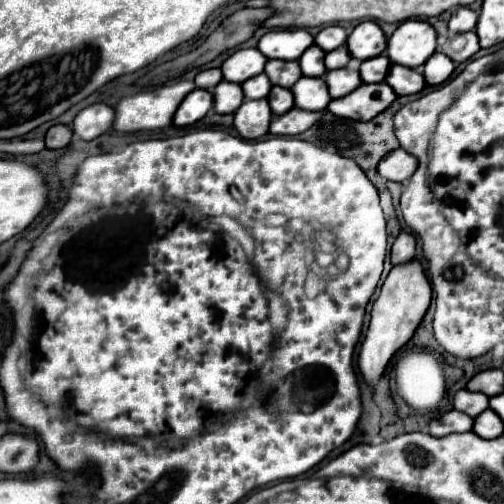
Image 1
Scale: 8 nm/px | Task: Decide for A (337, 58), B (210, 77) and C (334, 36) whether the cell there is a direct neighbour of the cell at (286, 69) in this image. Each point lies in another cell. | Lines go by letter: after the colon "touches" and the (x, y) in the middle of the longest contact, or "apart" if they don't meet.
A: apart
B: apart
C: apart

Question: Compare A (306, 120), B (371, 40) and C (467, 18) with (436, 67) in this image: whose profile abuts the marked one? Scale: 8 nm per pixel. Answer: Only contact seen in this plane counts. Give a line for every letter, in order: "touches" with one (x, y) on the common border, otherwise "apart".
A: apart
B: apart
C: apart

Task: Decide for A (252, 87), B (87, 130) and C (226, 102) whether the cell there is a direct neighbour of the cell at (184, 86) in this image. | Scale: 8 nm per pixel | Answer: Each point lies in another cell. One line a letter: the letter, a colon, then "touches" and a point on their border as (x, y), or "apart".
A: apart
B: touches (112, 118)
C: apart

